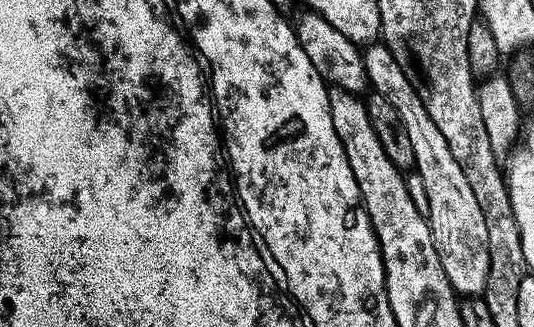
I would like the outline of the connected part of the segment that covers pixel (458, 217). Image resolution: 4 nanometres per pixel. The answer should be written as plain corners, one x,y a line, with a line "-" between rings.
371,42
362,49
364,69
367,71
367,83
381,97
389,102
401,114
409,142
415,155
414,171
425,182
425,194
429,198
427,223
431,226
433,246
437,246
437,258
445,270
445,278
460,297
482,296
489,282
489,230
485,230
485,214
481,214
481,205
469,187
449,142
445,142
437,122
429,118
424,97
411,85
407,72
402,68
400,57
396,56
386,44

